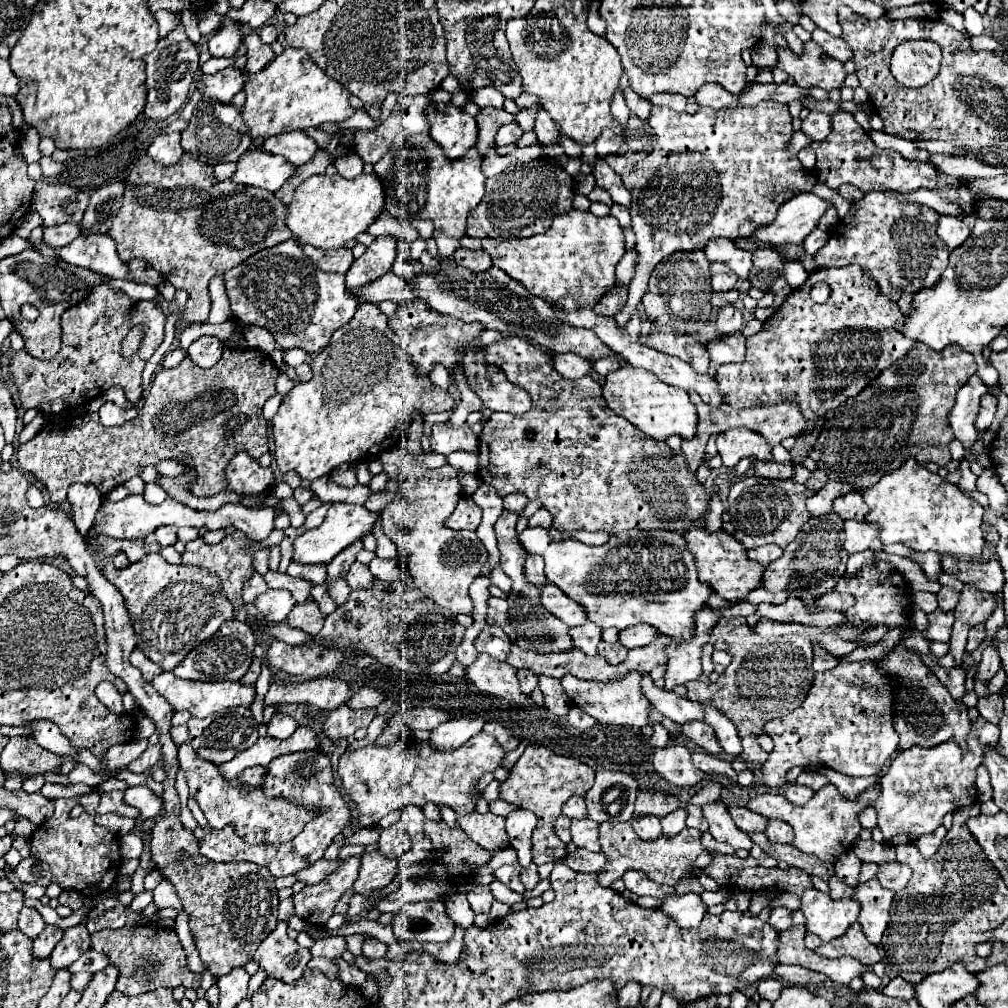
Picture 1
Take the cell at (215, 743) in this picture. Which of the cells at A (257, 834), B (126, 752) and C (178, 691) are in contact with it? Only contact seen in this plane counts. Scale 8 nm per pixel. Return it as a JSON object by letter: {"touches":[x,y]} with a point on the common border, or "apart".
{"A":{"touches":[199,756]},"B":"apart","C":{"touches":[220,710]}}

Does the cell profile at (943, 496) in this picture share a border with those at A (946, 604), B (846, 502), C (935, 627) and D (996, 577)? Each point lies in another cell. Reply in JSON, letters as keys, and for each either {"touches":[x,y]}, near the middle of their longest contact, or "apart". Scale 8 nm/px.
{"A":"apart","B":{"touches":[866,504]},"C":"apart","D":{"touches":[960,556]}}

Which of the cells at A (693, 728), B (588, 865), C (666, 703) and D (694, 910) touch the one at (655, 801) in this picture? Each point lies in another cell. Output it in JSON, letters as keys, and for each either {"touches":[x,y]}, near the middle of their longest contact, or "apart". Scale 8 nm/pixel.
{"A":"apart","B":"apart","C":"apart","D":"apart"}

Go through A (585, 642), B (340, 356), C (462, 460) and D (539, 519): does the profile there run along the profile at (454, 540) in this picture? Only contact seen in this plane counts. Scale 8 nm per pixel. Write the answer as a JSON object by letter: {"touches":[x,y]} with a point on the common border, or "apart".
{"A":"apart","B":{"touches":[388,450]},"C":{"touches":[453,465]},"D":"apart"}

